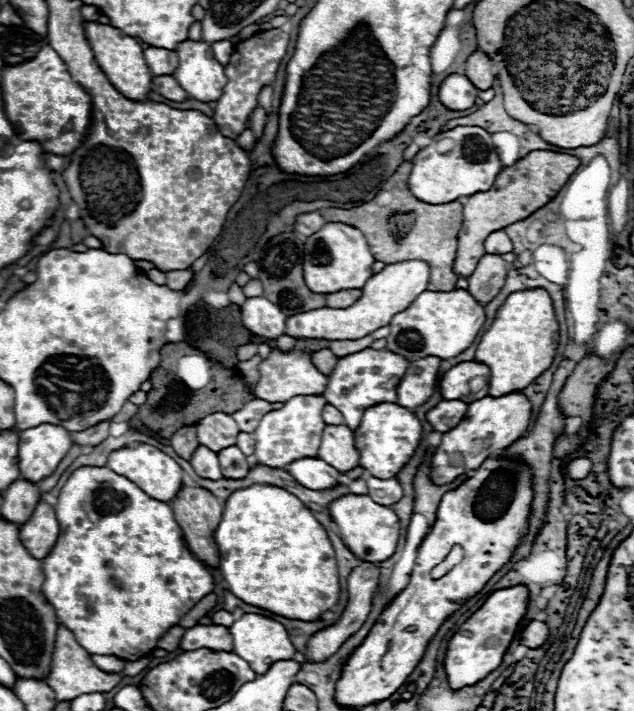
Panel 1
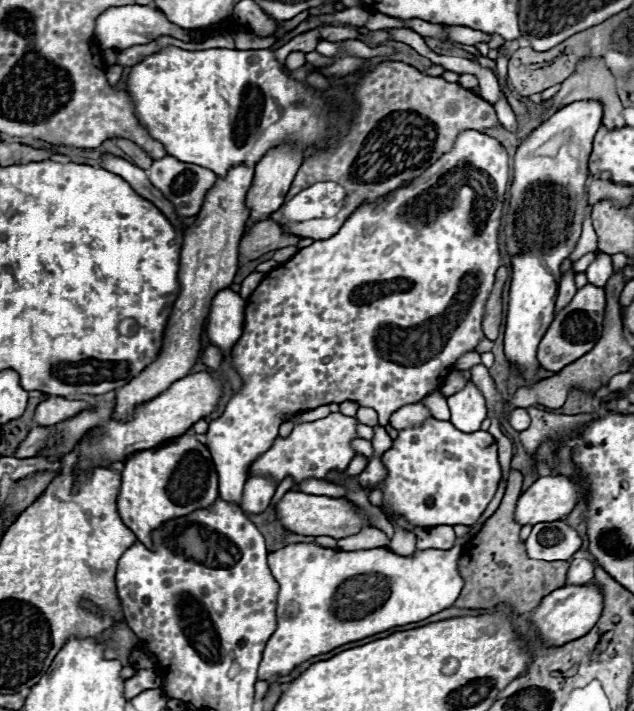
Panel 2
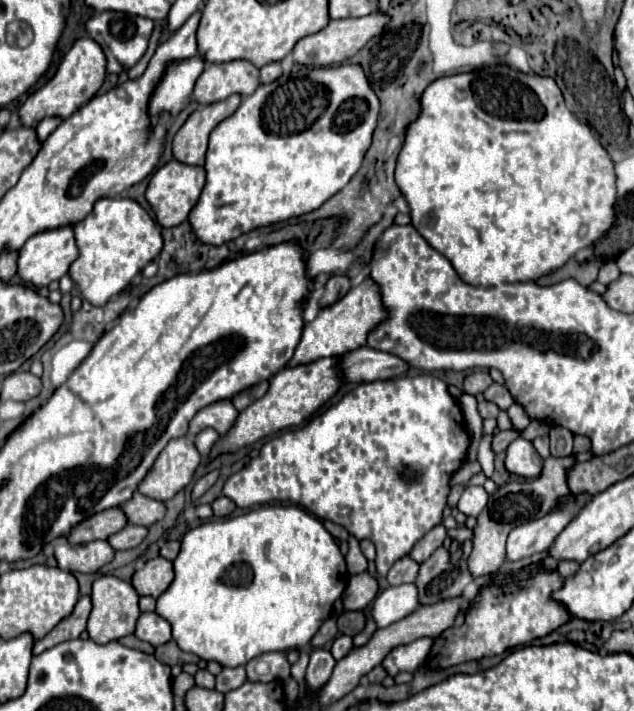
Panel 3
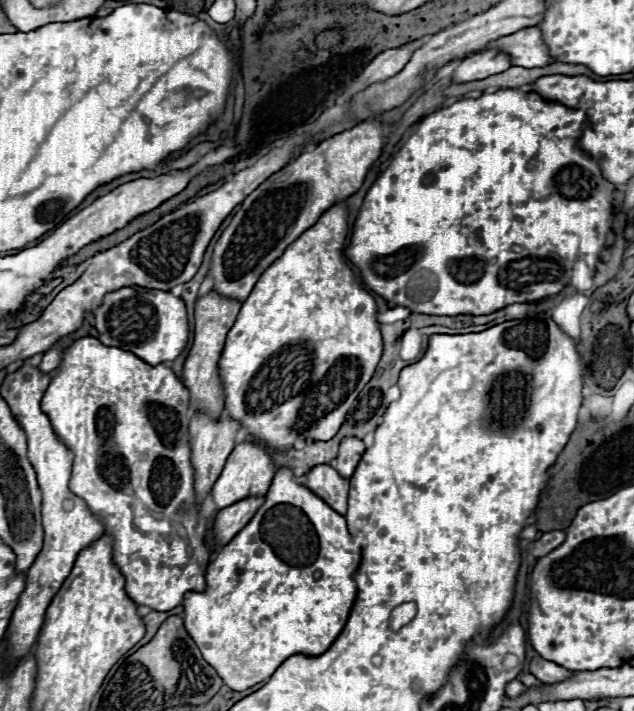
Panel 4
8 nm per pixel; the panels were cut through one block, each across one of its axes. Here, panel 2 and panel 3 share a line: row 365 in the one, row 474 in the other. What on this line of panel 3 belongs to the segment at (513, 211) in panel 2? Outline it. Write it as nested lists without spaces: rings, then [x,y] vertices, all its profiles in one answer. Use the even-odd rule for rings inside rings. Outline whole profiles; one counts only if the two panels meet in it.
[[[518,438],[506,450],[506,470],[522,478],[536,478],[542,472],[542,458],[532,442]]]

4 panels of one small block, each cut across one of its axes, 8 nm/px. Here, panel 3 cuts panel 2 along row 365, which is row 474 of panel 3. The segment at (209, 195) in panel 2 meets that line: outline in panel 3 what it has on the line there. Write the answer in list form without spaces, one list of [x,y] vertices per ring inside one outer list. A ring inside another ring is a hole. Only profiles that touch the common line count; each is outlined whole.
[[[182,436],[170,440],[170,444],[160,452],[152,472],[140,482],[138,490],[154,500],[170,500],[184,486],[190,484],[194,472],[200,464],[200,454],[194,446],[192,436]]]

